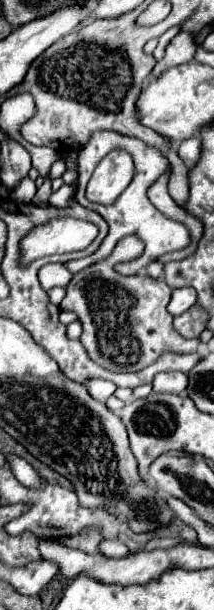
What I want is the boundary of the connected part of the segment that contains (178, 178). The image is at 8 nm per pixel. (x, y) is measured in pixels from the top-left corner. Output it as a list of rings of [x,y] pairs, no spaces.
[[[171,144],[171,150],[167,152],[167,158],[173,166],[173,174],[169,178],[169,194],[171,198],[183,206],[187,202],[187,196],[189,196],[189,184],[187,184],[187,166],[185,162],[177,156],[177,148]]]

